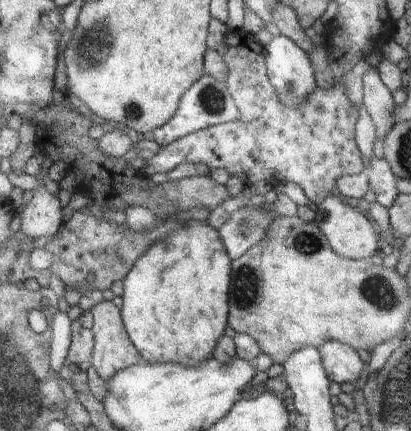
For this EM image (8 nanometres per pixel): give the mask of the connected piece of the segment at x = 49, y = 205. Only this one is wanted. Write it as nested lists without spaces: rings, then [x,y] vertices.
[[[43,192],[34,193],[33,198],[23,208],[20,220],[21,233],[25,238],[39,240],[39,238],[53,237],[57,228],[61,226],[61,204],[57,193]]]

